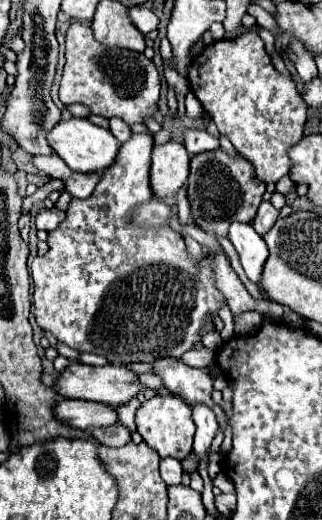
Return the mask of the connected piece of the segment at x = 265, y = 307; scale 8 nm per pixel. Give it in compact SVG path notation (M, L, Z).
M205 251L205 255L213 261L215 285L225 297L233 315L239 315L243 311L257 311L257 313L269 313L275 321L283 321L283 315L285 315L283 307L273 301L253 299L249 291L245 289L245 285L241 283L239 275L233 271L229 257L223 251Z

